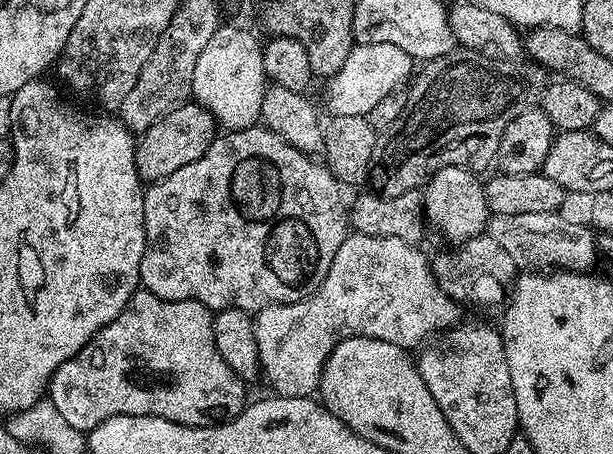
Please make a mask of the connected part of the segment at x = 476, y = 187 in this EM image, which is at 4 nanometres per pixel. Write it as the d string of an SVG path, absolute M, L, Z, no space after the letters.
M449 165L430 176L421 194L425 220L429 224L431 221L448 240L454 241L455 246L463 245L487 232L492 214L486 198L486 186L477 172Z

